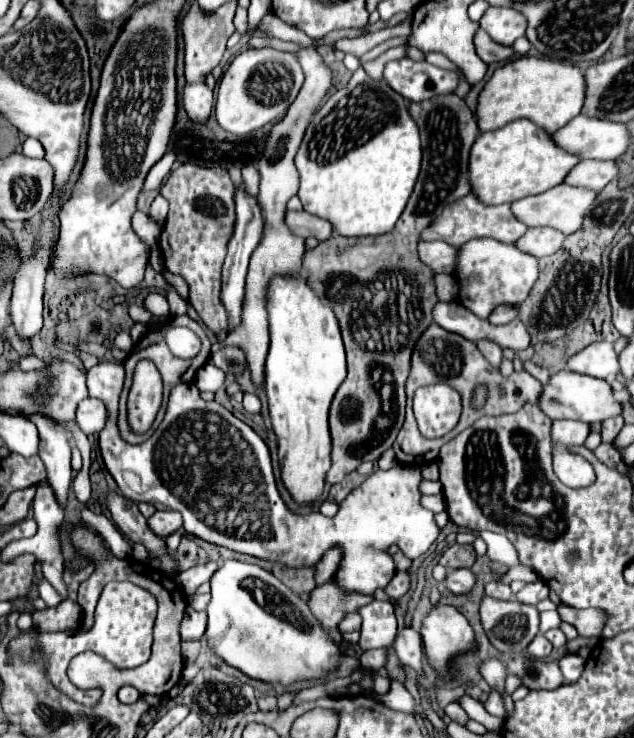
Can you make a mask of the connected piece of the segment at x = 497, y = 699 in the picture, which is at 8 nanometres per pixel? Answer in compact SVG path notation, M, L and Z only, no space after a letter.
M496 690L490 692L490 696L488 696L488 700L486 700L484 706L486 706L486 710L488 710L492 716L498 716L498 718L504 716L504 702L502 702L502 696L500 696Z

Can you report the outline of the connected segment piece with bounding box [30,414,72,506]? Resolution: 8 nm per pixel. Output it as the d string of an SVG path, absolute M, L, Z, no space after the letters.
M42 414L30 416L30 420L38 428L40 436L40 450L38 456L46 464L48 470L48 482L52 484L58 502L64 506L68 488L72 484L72 468L70 468L70 444L68 434L64 428L60 428L54 420Z

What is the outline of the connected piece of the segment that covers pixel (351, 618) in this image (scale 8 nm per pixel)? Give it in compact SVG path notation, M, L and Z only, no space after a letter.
M358 612L348 614L348 616L340 622L340 632L354 632L354 630L360 630L360 624L362 624L362 618L360 618Z

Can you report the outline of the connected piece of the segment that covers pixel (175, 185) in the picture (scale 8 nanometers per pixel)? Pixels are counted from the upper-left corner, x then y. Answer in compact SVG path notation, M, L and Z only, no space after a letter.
M180 164L168 174L160 194L170 204L168 218L158 238L164 266L168 272L178 274L188 282L188 302L214 334L222 334L228 328L228 312L220 300L220 272L228 252L228 242L234 234L234 184L224 168Z

